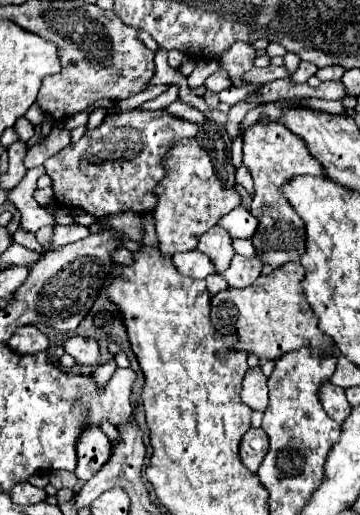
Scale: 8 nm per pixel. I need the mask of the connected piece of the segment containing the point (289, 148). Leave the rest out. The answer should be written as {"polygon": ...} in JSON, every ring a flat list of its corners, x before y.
{"polygon":[[257,120,253,126,243,130,241,140,243,140,243,166,251,172,255,182,251,214,259,218,259,232,253,236,253,244,259,250,257,258,273,268,283,266,287,262,297,262,297,256,303,254,303,220,295,216,295,210,287,204,287,200,283,200,279,188,299,174,323,176,323,168,319,168,319,162,307,152,307,146,281,122]]}

